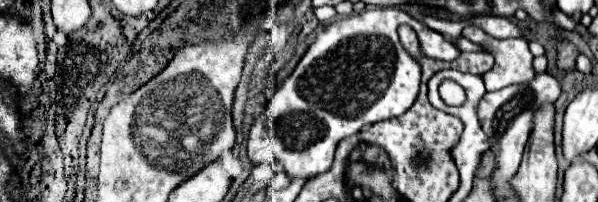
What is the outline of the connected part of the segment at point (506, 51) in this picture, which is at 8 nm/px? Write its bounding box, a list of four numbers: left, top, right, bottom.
[462,25,536,92]

